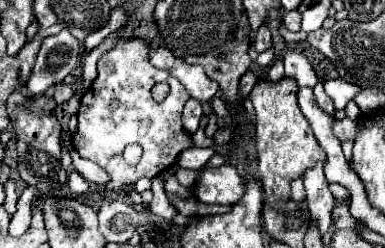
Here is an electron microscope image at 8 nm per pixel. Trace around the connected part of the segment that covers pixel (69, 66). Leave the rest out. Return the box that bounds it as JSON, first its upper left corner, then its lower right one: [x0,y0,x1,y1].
[27,29,83,93]

